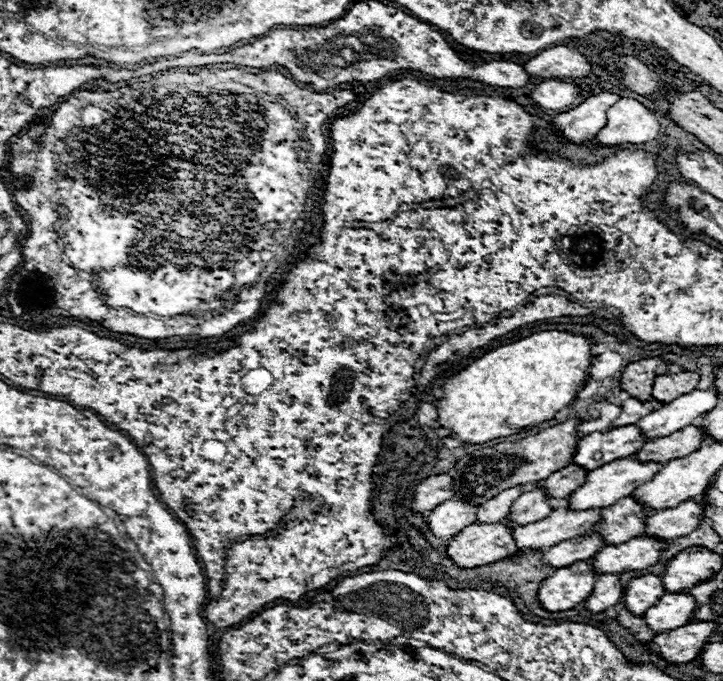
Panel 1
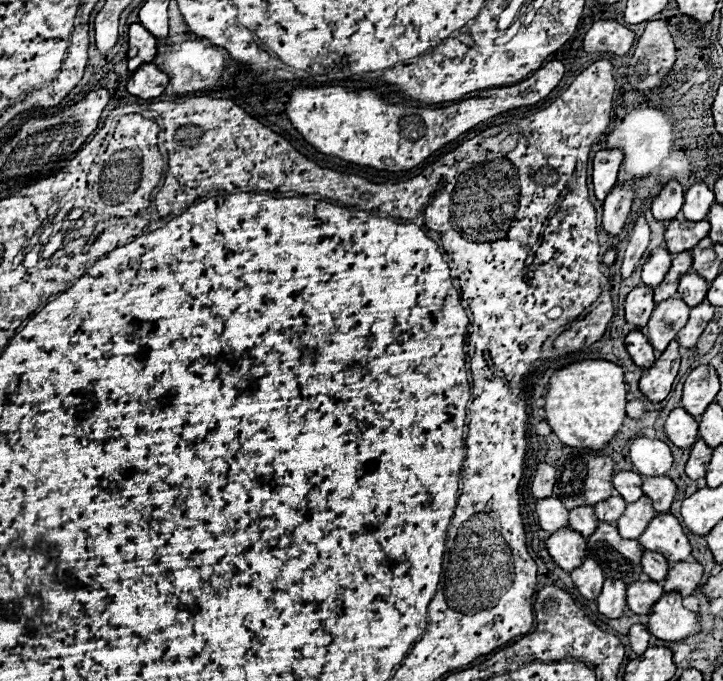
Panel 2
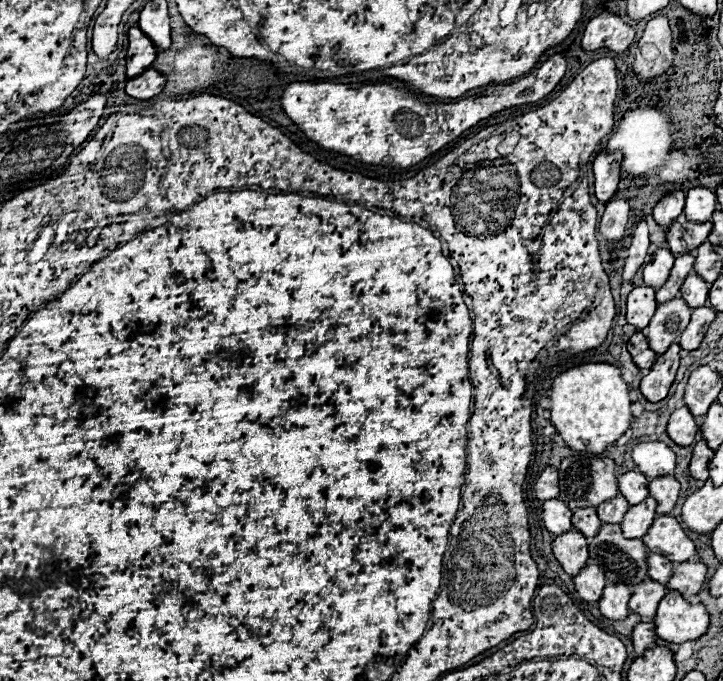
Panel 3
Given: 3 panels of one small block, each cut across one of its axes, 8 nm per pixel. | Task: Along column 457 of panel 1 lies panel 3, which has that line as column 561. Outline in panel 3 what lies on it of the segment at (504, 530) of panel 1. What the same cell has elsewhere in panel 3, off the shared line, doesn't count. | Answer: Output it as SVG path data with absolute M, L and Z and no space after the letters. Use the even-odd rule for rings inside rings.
M576 530L556 536L556 540L552 544L552 552L570 576L576 576L588 562L586 538Z

